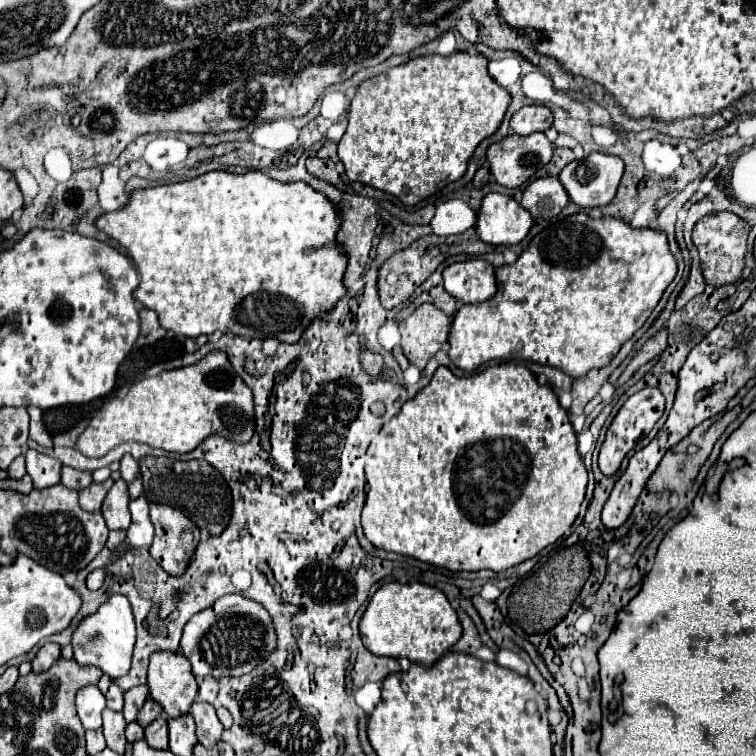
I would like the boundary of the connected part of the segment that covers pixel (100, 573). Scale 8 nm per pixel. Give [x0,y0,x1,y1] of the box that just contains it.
[87,567,107,591]

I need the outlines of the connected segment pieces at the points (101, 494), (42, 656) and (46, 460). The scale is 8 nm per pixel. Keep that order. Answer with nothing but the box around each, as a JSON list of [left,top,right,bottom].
[[79,479,113,513],[33,643,61,673],[25,449,61,489]]

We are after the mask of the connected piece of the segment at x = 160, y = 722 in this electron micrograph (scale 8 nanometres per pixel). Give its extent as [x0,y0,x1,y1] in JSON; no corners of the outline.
[145,715,169,751]

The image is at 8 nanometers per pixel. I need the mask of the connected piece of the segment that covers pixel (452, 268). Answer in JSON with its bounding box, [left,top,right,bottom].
[443,259,497,303]

